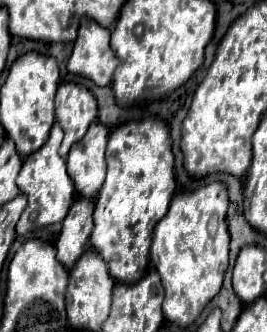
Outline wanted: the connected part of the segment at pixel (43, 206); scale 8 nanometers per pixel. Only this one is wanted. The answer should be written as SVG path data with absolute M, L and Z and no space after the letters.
M53 123L47 143L23 161L23 169L17 177L17 187L21 193L27 195L27 207L17 223L17 235L25 235L27 231L33 231L37 227L45 227L45 225L63 221L73 203L75 187L65 169L65 159L59 155L61 139L63 139L63 131L61 131L59 123Z

